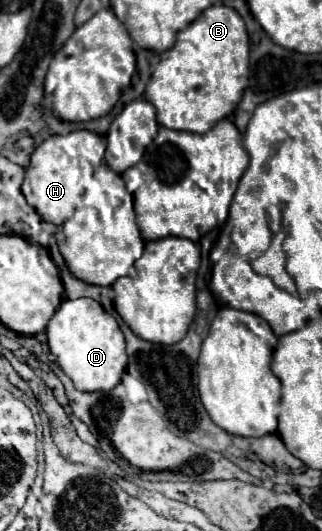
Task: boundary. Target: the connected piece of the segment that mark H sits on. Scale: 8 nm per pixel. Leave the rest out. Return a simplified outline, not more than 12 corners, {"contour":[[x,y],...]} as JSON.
{"contour":[[89,130],[49,136],[22,193],[51,224],[73,216],[105,152]]}

